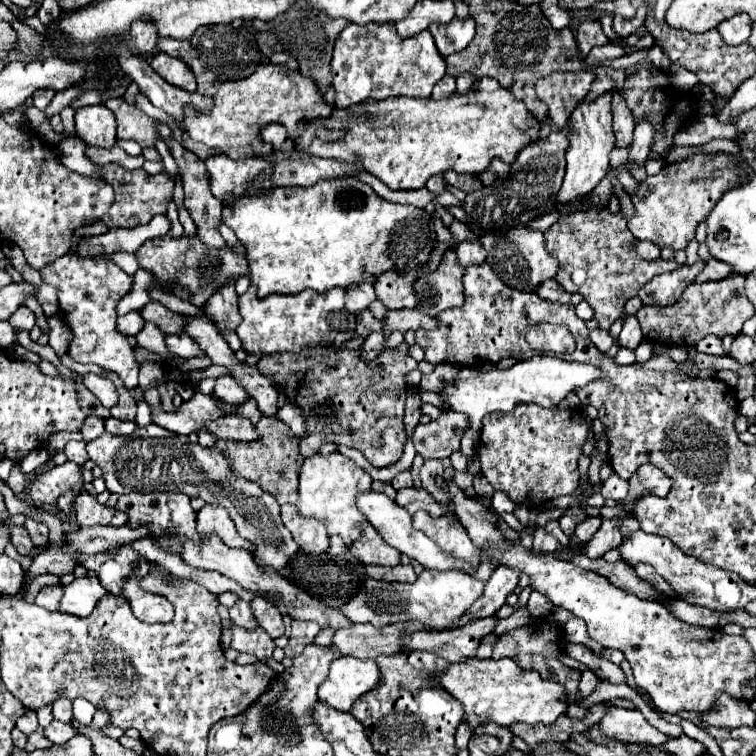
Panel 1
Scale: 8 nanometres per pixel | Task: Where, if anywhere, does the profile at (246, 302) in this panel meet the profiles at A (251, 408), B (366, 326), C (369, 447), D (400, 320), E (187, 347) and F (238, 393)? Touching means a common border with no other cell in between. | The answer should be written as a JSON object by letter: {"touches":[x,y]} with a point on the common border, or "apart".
{"A":"apart","B":{"touches":[355,325]},"C":{"touches":[294,351]},"D":"apart","E":"apart","F":"apart"}

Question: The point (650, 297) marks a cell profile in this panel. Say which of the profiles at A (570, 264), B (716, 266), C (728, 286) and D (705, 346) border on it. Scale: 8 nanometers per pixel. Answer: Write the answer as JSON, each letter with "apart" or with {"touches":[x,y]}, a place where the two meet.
{"A":{"touches":[658,275]},"B":{"touches":[699,272]},"C":{"touches":[671,304]},"D":"apart"}

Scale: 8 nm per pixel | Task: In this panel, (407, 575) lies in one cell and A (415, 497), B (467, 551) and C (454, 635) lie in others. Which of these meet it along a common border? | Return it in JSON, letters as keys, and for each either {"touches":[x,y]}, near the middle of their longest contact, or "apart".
{"A":"apart","B":"apart","C":"apart"}

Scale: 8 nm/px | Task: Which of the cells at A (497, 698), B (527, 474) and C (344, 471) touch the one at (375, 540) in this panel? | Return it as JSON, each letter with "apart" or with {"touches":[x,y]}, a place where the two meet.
{"A":"apart","B":"apart","C":{"touches":[361,532]}}

